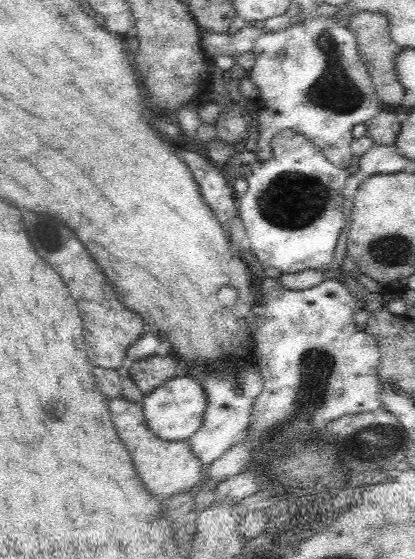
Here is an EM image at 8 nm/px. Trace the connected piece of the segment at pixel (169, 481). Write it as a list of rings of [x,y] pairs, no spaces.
[[[124,397],[108,398],[107,405],[118,436],[132,457],[137,475],[145,488],[155,498],[163,499],[180,493],[190,492],[193,486],[202,484],[203,464],[194,456],[189,442],[165,441],[158,438],[147,425],[143,415],[143,401],[134,402]]]

